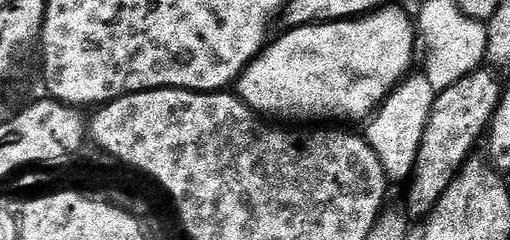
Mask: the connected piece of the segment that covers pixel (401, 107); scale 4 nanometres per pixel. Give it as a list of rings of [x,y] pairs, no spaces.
[[[409,75],[392,89],[387,100],[367,121],[368,145],[374,150],[374,154],[378,154],[389,181],[396,182],[404,179],[407,181],[415,173],[418,150],[422,146],[422,134],[426,130],[426,122],[430,118],[437,95],[434,86],[430,86],[427,76]]]

